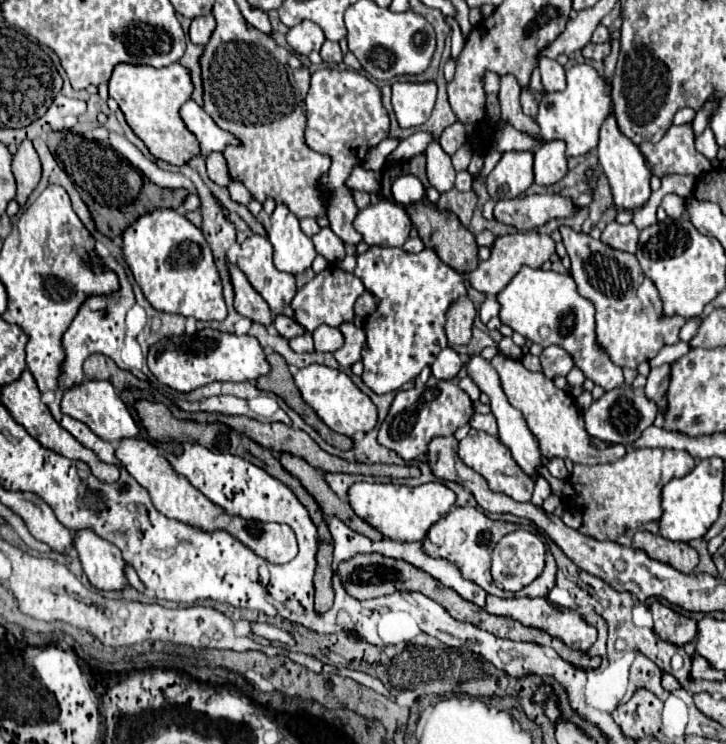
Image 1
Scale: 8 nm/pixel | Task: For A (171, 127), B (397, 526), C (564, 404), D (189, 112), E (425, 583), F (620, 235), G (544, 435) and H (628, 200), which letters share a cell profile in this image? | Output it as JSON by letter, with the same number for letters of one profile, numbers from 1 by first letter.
{"A":1,"B":2,"C":3,"D":4,"E":5,"F":6,"G":3,"H":7}

